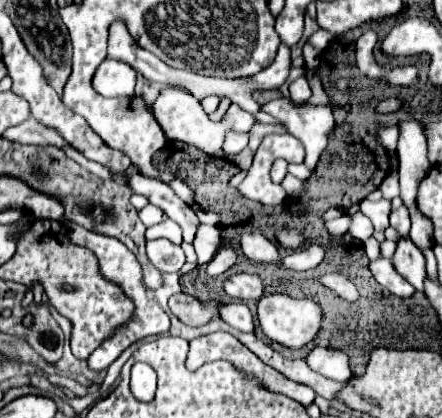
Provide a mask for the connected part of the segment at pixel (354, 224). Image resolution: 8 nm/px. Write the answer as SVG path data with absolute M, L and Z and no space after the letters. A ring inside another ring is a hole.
M354 204L346 211L348 214L353 215L351 216L351 226L349 226L347 234L351 238L357 238L357 240L365 242L373 234L373 224L371 224L371 220L365 214L361 214L358 211L360 211L360 204Z

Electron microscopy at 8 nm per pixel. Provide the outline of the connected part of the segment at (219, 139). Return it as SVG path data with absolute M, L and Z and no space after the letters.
M169 86L165 88L159 98L153 102L153 110L155 116L161 124L161 128L167 132L167 136L171 140L179 140L185 144L193 144L197 148L201 148L205 154L212 156L213 152L223 148L223 140L225 140L225 132L233 130L236 132L249 132L257 122L257 118L245 110L241 110L239 106L231 104L220 122L211 122L209 116L205 114L205 110L201 108L201 102L191 96L187 90L177 88L177 86Z

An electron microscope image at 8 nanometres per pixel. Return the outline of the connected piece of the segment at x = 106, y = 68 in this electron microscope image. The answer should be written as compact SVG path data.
M107 58L93 74L93 88L105 98L133 96L135 72L133 68L125 68L125 64L117 64L117 60Z

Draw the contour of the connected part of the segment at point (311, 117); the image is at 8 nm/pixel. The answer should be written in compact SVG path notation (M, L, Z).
M287 98L273 100L263 106L263 112L281 118L295 138L299 138L307 150L305 166L315 170L315 164L327 148L329 132L335 128L329 106L293 106Z

